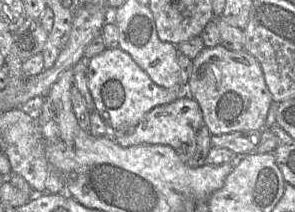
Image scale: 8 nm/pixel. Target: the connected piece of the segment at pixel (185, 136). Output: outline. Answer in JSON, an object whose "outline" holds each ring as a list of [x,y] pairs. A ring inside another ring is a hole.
{"outline":[[[190,95],[174,100],[173,102],[159,105],[150,110],[144,118],[135,126],[135,131],[129,136],[114,139],[121,146],[129,147],[138,144],[161,144],[171,146],[183,162],[188,162],[195,154],[197,147],[196,137],[200,128],[204,125],[203,114],[198,102]]]}

